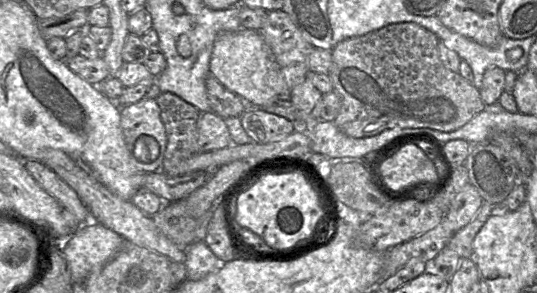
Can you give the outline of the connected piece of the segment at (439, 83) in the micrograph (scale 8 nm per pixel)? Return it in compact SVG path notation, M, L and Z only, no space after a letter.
M401 22L336 44L331 50L332 65L328 76L334 92L341 99L341 108L334 121L338 129L353 138L376 136L392 128L430 128L452 132L484 111L486 104L473 83L443 65L438 43L439 38L426 28L413 22Z

